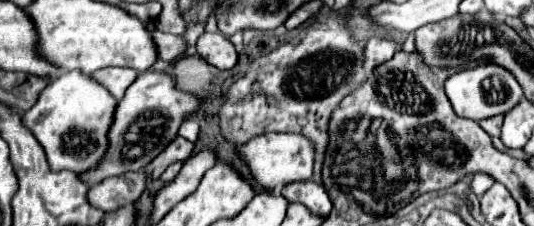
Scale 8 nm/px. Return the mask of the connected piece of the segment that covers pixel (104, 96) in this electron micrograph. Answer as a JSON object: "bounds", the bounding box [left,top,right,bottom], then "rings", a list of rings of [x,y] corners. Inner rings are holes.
{"bounds":[24,70,118,174],"rings":[[[70,70],[52,80],[46,90],[38,96],[38,102],[32,110],[24,112],[24,126],[36,136],[42,144],[48,164],[52,170],[72,170],[82,174],[102,160],[106,154],[106,132],[114,120],[114,106],[118,100],[92,76],[82,74],[80,70]]]}

